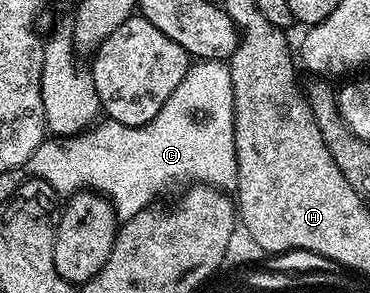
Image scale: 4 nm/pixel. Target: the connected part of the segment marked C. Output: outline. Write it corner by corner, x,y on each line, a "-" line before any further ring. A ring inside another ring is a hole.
225,60
191,63
180,86
172,90
168,102
164,102
160,114
156,114
151,124
133,128
106,118
76,136
54,136
43,140
40,146
36,146
32,158
28,158
24,172
43,185
51,184
58,192
73,194
89,190
105,196
114,205
114,214
122,222
147,211
153,205
150,203
165,192
177,193
197,184
233,189
238,175
234,90
229,63
-
198,112
206,112
206,117
201,120

